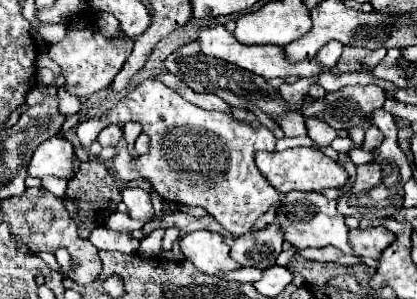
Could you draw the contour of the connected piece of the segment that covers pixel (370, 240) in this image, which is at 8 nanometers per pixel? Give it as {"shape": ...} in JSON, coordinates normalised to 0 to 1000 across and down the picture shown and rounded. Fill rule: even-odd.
{"shape":[[[921,756],[902,763],[849,763],[839,769],[839,816],[854,856],[887,856],[887,863],[911,863],[921,829],[930,829],[945,809],[945,783],[926,769]]]}

